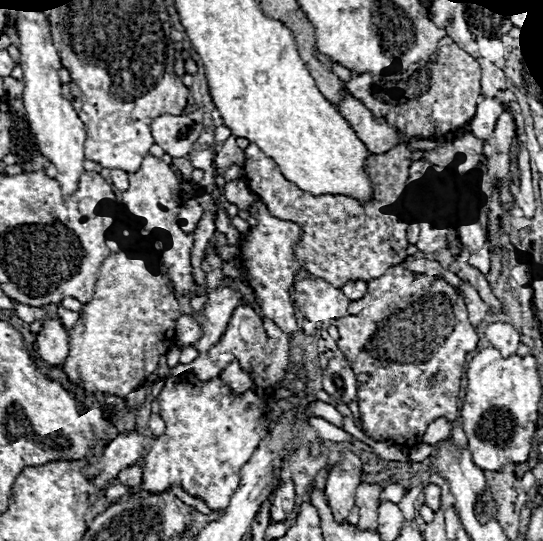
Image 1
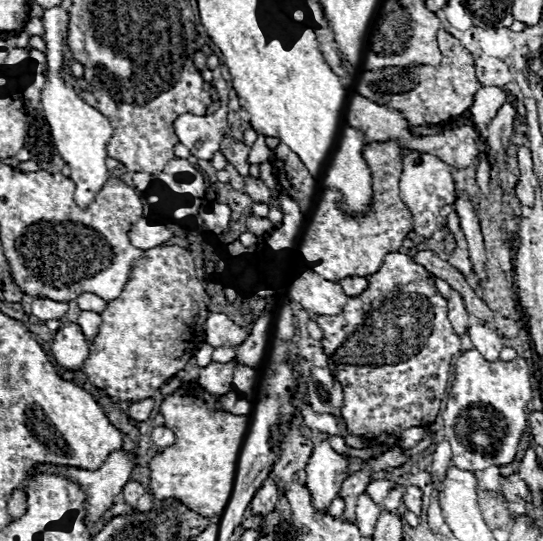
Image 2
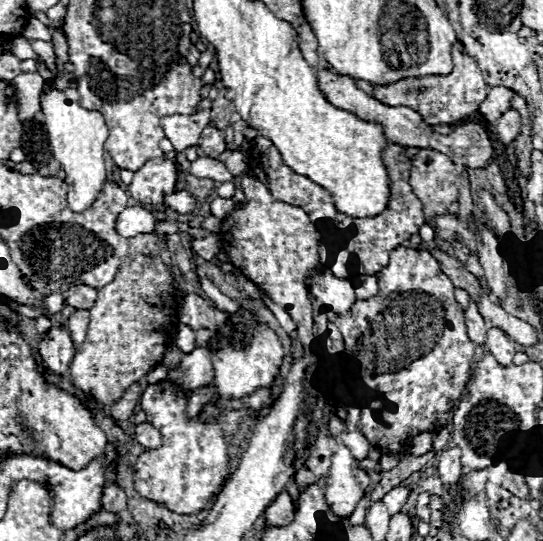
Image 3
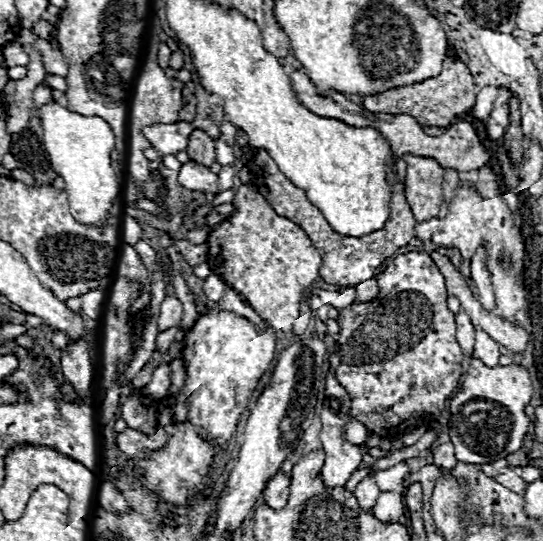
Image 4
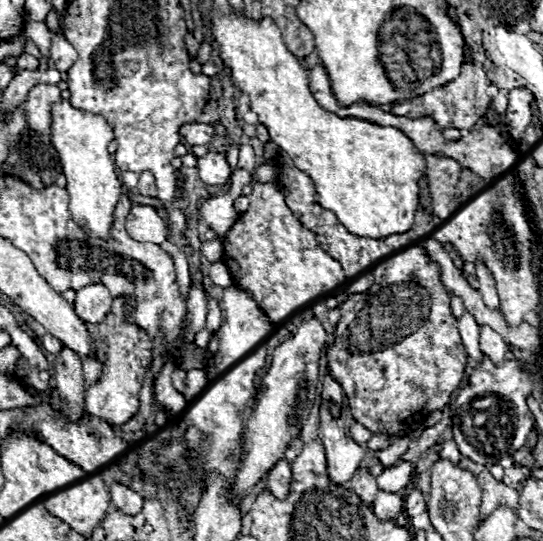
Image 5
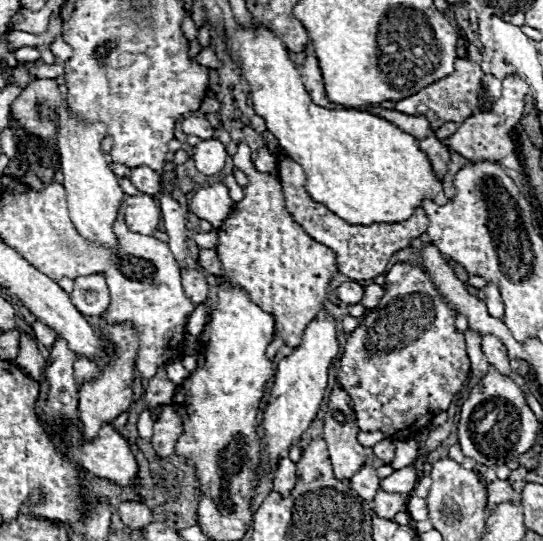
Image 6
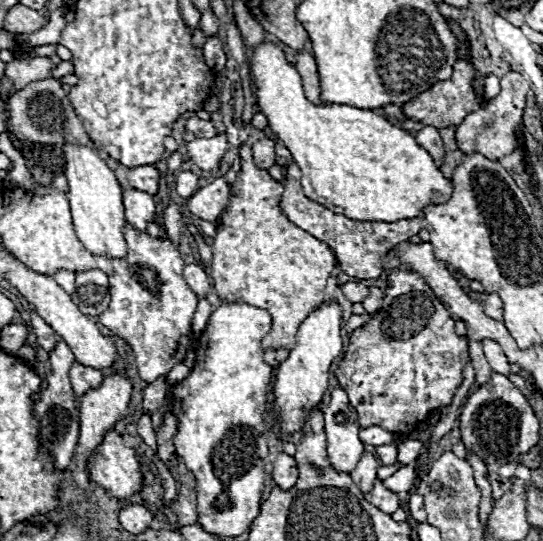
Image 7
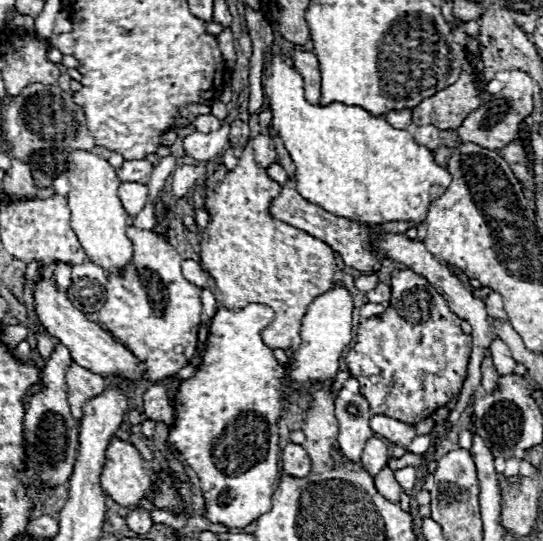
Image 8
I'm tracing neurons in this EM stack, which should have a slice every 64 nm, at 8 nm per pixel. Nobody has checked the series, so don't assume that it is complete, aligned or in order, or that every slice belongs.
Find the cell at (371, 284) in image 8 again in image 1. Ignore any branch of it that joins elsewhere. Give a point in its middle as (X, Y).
(322, 305)

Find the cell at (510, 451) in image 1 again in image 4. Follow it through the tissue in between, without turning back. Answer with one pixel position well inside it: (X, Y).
(488, 423)

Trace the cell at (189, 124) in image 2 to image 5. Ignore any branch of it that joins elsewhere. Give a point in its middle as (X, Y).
(196, 134)

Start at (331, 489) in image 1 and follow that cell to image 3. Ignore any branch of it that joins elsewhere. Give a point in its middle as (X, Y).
(347, 487)

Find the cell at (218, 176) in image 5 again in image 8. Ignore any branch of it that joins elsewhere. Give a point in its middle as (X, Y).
(204, 147)

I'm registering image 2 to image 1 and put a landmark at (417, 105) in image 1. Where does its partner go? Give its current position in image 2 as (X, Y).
(411, 97)

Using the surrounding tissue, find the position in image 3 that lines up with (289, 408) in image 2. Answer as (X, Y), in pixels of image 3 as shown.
(307, 421)

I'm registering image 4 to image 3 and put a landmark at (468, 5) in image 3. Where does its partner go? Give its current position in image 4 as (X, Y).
(458, 6)

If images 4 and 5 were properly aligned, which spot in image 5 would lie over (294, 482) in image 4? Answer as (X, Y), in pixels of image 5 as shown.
(294, 479)

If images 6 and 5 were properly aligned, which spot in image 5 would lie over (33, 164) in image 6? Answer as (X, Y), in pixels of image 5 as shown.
(35, 167)

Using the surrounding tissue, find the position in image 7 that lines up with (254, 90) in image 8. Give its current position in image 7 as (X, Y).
(248, 91)

